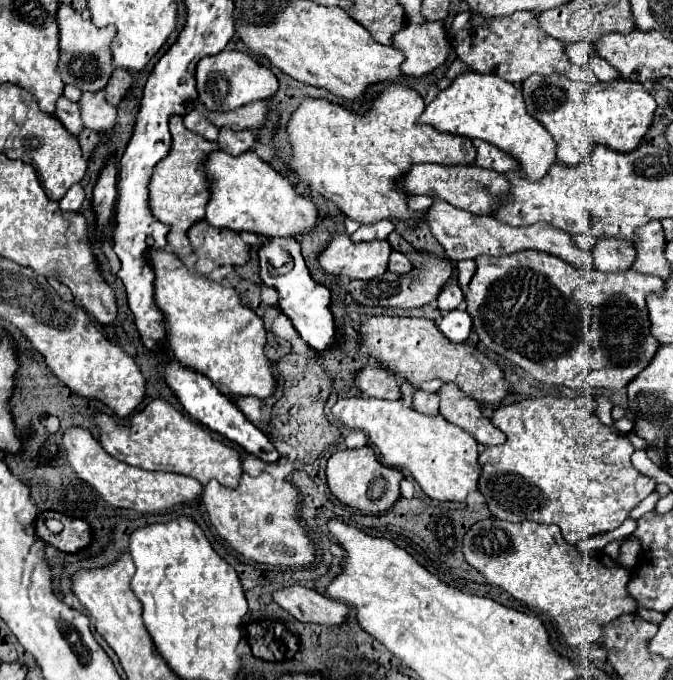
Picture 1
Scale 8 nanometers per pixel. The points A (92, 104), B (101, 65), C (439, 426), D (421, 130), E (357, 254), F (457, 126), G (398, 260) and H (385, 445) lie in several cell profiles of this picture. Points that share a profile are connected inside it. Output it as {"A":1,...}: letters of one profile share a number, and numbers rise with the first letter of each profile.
{"A":1,"B":2,"C":3,"D":4,"E":5,"F":6,"G":7,"H":3}

